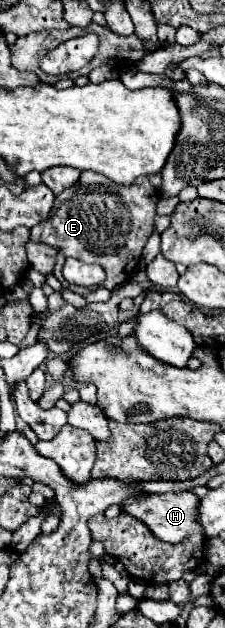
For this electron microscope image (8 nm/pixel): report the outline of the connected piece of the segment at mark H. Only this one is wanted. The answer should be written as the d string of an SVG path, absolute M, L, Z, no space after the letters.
M185 491L185 493L151 493L151 495L143 497L143 501L127 501L127 505L123 505L123 511L141 519L147 527L151 527L153 535L159 537L161 541L181 543L191 533L201 533L207 539L203 527L199 525L199 497L191 491Z

